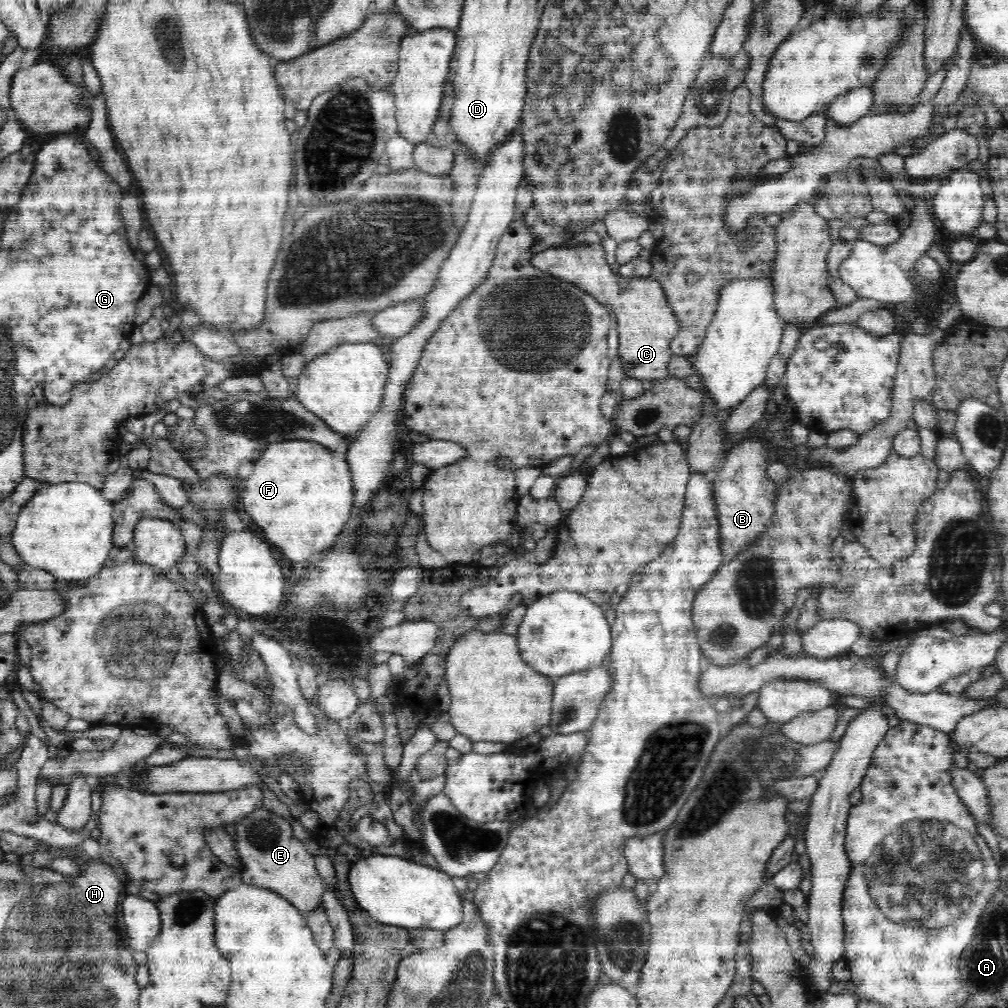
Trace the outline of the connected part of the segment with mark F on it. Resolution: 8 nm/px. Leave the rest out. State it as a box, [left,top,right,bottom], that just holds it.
[240,440,352,562]

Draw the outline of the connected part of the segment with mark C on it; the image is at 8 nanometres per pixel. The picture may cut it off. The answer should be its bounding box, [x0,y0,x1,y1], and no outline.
[530,244,680,381]

